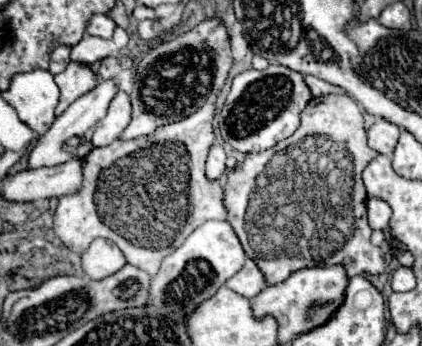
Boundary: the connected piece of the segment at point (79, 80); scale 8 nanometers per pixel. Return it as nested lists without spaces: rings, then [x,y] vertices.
[[[70,61],[62,73],[54,75],[54,81],[60,89],[60,101],[56,107],[56,117],[58,117],[68,109],[70,103],[74,103],[78,97],[86,95],[98,85],[98,75],[88,65]]]

